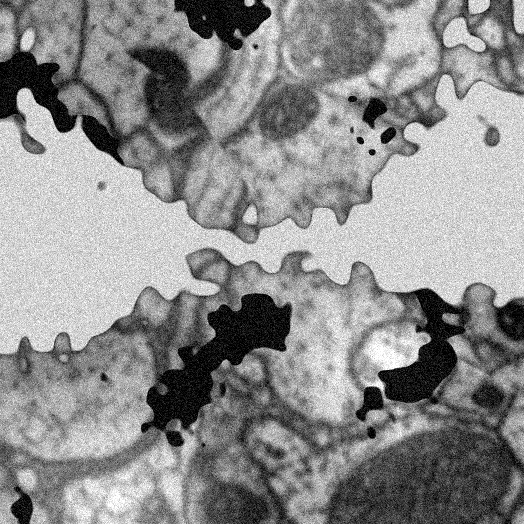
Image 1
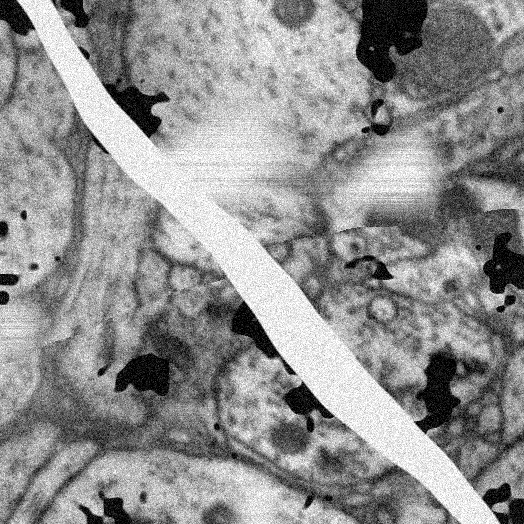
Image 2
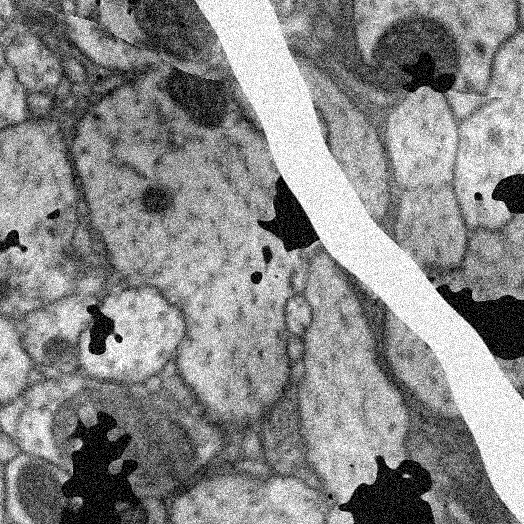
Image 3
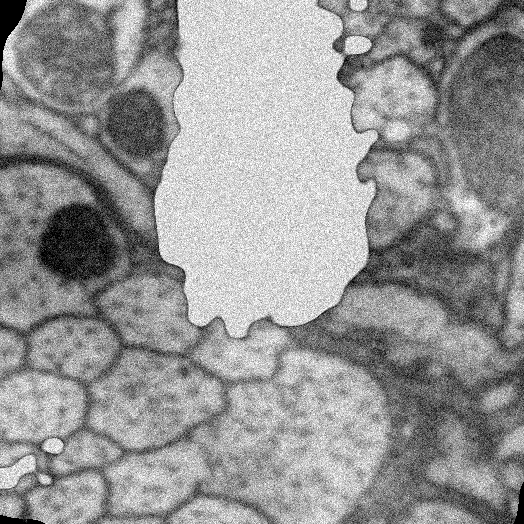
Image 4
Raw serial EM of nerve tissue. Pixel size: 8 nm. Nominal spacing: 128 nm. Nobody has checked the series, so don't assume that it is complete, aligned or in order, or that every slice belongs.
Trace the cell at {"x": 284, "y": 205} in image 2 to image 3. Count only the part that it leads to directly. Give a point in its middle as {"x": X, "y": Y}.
{"x": 133, "y": 338}

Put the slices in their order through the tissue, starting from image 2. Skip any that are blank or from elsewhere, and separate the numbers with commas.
2, 1, 4, 3

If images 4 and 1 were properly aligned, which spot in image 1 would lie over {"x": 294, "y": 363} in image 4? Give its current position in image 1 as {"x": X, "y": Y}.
{"x": 134, "y": 365}

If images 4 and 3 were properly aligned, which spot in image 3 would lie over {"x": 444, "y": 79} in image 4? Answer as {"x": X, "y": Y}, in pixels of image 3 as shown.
{"x": 99, "y": 374}

